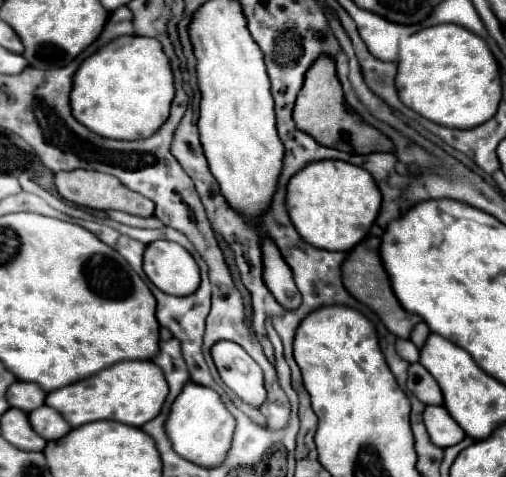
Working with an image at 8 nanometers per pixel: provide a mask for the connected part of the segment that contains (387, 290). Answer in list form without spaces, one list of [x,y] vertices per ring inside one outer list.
[[[368,236],[364,238],[360,244],[356,244],[346,260],[342,262],[342,284],[344,288],[362,304],[366,304],[374,314],[380,316],[380,320],[384,322],[384,326],[398,338],[408,338],[410,330],[414,328],[414,324],[420,322],[420,318],[416,314],[410,314],[410,312],[404,312],[402,306],[398,304],[392,288],[390,288],[390,282],[388,282],[388,274],[384,272],[382,268],[382,262],[380,262],[380,254],[378,254],[378,246],[380,246],[380,238],[374,238],[374,236]]]

